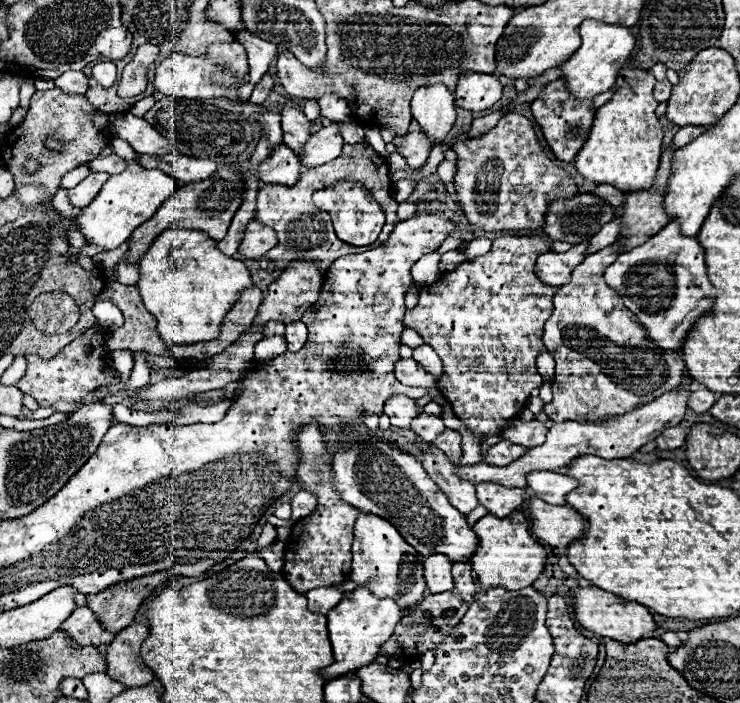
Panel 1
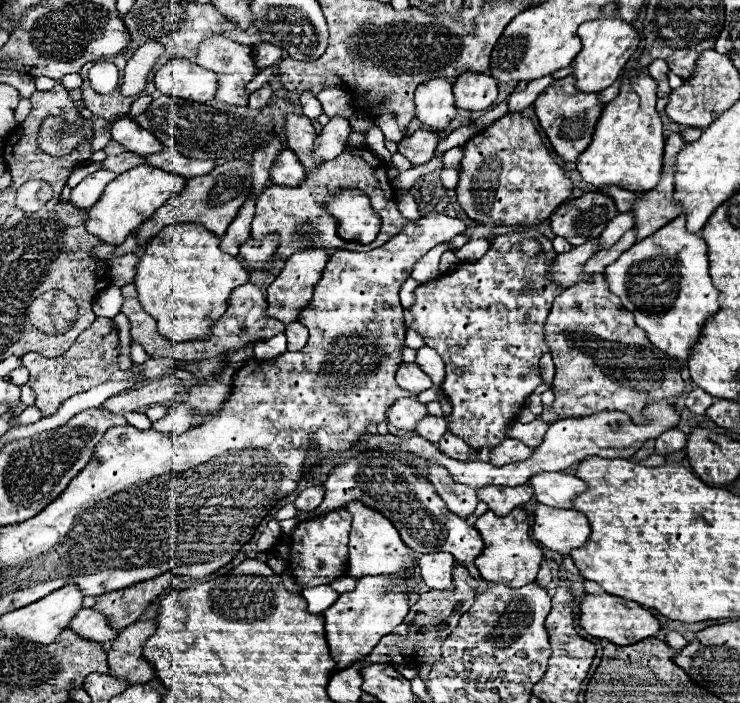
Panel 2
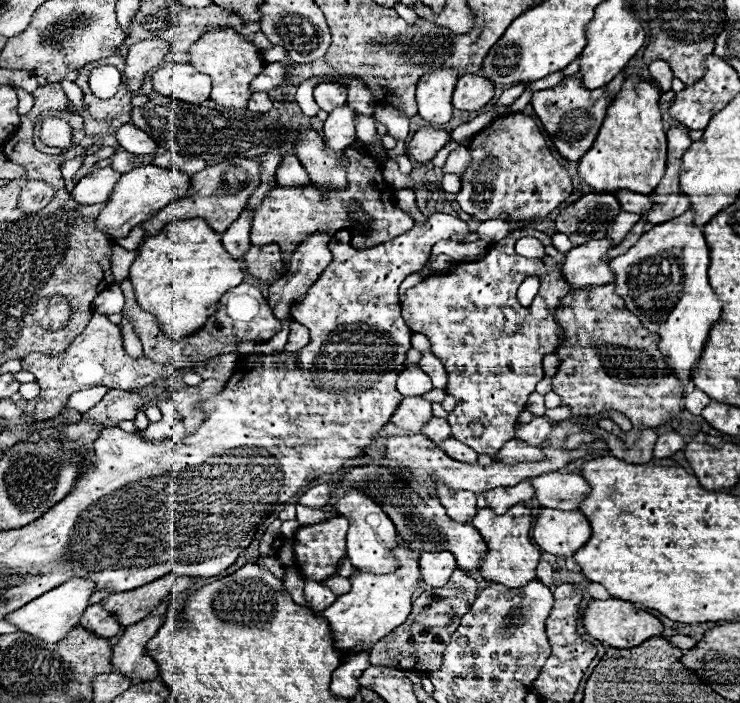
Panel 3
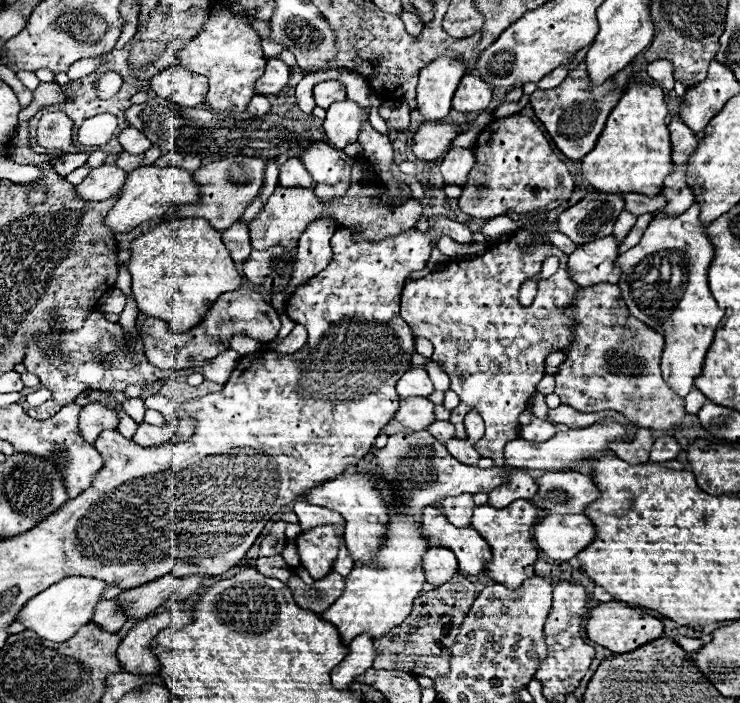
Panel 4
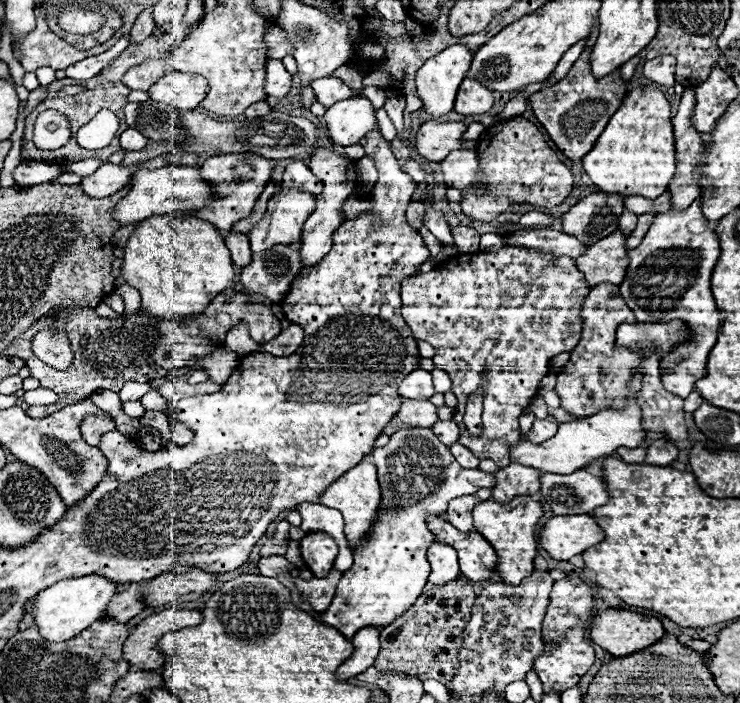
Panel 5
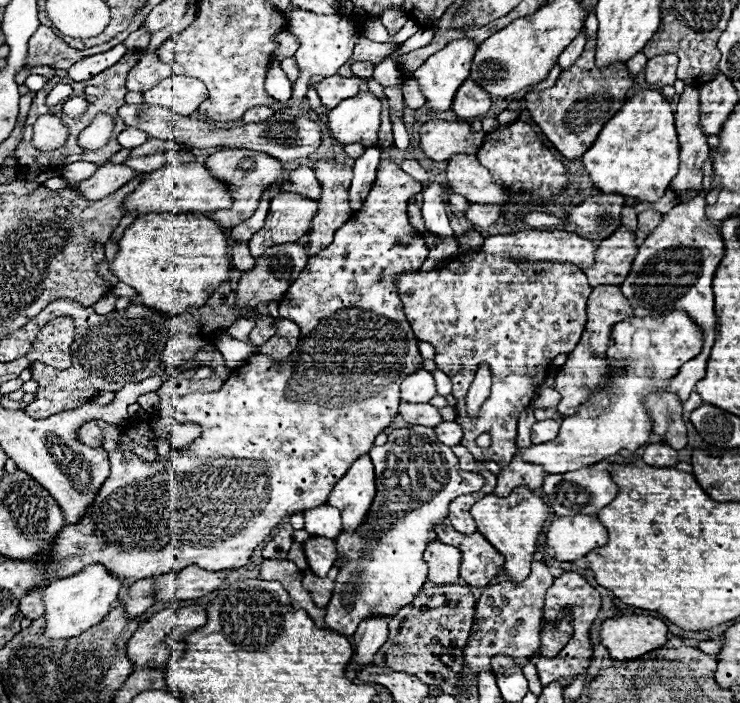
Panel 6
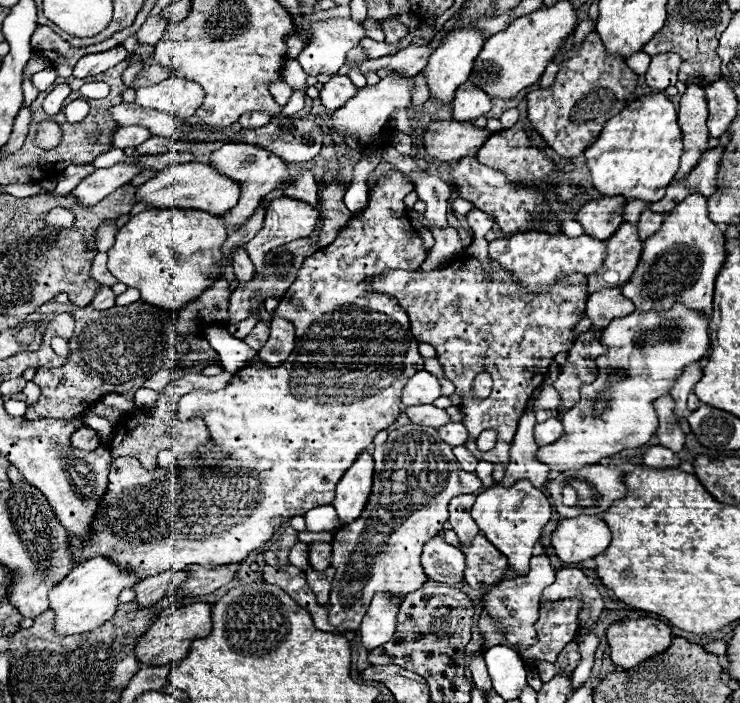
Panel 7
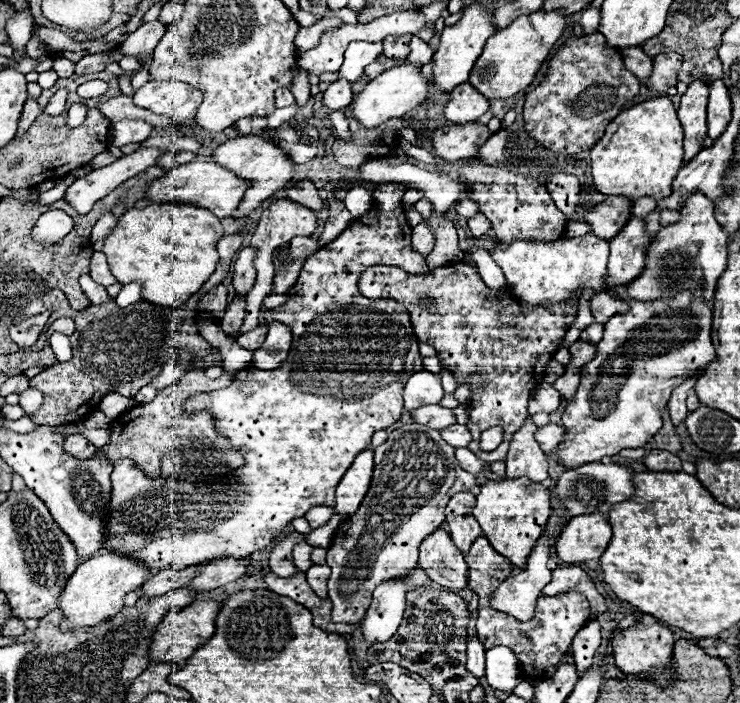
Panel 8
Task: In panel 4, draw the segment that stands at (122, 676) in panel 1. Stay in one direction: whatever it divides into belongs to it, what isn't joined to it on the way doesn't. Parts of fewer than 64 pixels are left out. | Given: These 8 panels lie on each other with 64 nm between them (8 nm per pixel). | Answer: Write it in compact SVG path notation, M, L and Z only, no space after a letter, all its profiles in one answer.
M170 610L164 614L148 616L124 636L116 656L120 656L124 670L130 674L158 674L160 662L150 648L152 640L168 626L180 630L184 628L184 624L192 624L192 622L194 622L194 614L182 610Z

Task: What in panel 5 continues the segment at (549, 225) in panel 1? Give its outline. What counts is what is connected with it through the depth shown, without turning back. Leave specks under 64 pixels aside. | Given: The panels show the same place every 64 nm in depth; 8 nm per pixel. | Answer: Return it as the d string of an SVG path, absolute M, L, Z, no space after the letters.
M590 194L562 216L562 230L590 246L618 230L622 212L624 196Z

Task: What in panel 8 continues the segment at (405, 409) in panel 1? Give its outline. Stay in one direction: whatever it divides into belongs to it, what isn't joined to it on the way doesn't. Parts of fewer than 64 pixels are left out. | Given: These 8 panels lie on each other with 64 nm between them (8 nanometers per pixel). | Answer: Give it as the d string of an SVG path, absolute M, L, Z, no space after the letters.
M428 404L428 406L420 406L416 410L410 412L416 424L424 424L428 428L448 428L452 424L456 424L456 416L450 408L442 408L440 404Z

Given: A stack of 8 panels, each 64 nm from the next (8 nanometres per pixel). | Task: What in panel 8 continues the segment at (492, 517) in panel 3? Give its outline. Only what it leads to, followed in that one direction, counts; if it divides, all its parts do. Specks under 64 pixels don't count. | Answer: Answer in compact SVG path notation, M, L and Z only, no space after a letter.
M526 476L488 480L480 486L480 494L476 496L474 518L482 526L482 532L494 550L506 556L514 566L524 568L524 560L532 552L542 528L550 518L550 492L546 486L532 482Z

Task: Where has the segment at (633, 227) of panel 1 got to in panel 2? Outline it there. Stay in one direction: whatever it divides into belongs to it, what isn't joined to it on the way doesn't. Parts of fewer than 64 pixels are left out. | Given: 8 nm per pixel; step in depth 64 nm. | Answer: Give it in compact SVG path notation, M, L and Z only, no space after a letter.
M672 132L666 140L666 152L664 152L664 168L660 176L660 184L652 192L638 194L640 198L634 204L634 216L636 216L636 230L638 240L644 236L650 236L656 232L656 228L662 228L670 220L682 214L680 204L674 202L674 166L678 152L688 144L680 132Z

